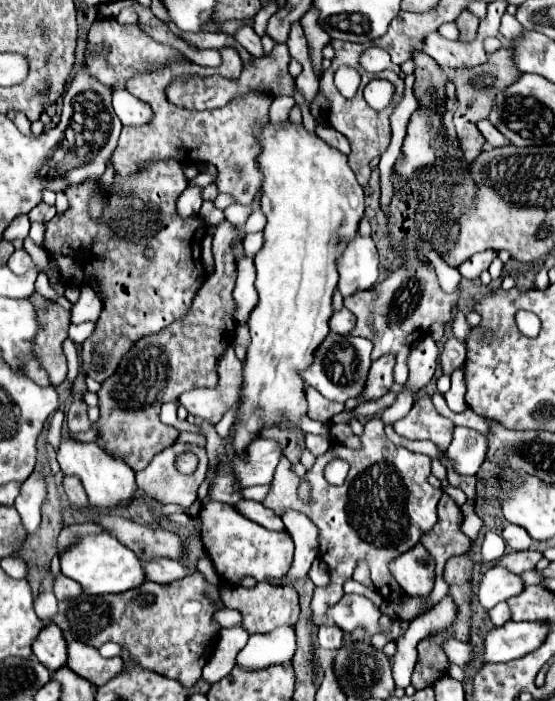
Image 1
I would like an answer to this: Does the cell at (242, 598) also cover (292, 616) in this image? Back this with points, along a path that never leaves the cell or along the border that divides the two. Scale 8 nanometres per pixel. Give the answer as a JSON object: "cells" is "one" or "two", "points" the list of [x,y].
{"cells":"one","points":[[264,602],[285,618],[290,621]]}

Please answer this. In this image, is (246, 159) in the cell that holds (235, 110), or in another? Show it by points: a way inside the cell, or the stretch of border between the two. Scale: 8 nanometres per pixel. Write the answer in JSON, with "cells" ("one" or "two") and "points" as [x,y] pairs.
{"cells":"one","points":[[240,135]]}

